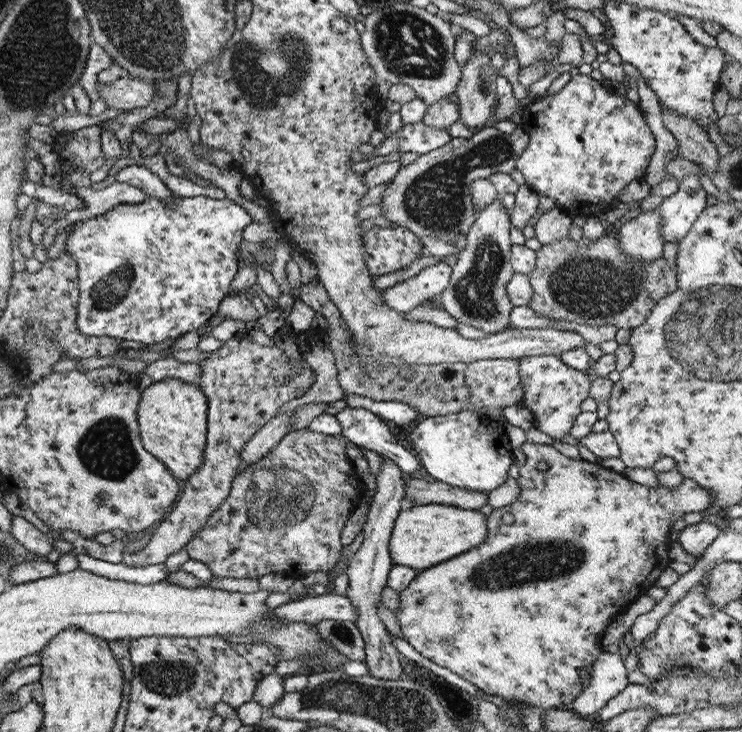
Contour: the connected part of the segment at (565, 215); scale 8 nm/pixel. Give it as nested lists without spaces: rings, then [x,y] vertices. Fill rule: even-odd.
[[[556,206],[543,213],[534,225],[534,237],[542,244],[567,237],[572,224],[572,215]]]

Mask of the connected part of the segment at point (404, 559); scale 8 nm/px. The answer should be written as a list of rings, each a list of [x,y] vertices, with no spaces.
[[[446,504],[415,505],[409,510],[401,510],[394,522],[390,536],[390,557],[394,566],[408,566],[418,572],[422,572],[441,564],[442,561],[450,560],[459,554],[468,552],[472,548],[480,546],[488,536],[486,515],[480,510],[467,510]]]

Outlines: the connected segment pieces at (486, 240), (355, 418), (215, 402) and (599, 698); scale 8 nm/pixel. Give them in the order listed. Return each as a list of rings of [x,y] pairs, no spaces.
[[[500,195],[478,210],[464,250],[458,253],[458,261],[451,267],[449,283],[439,297],[442,308],[454,316],[457,322],[470,324],[490,335],[511,328],[510,313],[514,307],[506,292],[506,283],[515,273],[510,264],[512,224],[506,210]]]
[[[345,407],[335,415],[342,426],[342,436],[390,458],[406,476],[418,475],[421,463],[416,454],[406,450],[390,433],[390,424],[372,411],[362,407]]]
[[[248,332],[237,333],[236,336],[227,340],[214,350],[209,358],[200,361],[200,380],[199,386],[208,399],[207,410],[207,442],[205,447],[205,460],[203,466],[190,476],[182,490],[182,496],[174,510],[167,514],[164,521],[154,527],[153,536],[143,549],[135,553],[124,553],[122,562],[131,568],[148,567],[151,565],[165,564],[166,558],[175,552],[180,552],[204,528],[208,522],[208,516],[212,515],[229,496],[232,481],[235,480],[237,469],[241,464],[240,452],[244,444],[251,440],[252,436],[264,426],[272,417],[275,416],[278,408],[285,402],[304,395],[312,384],[316,382],[316,373],[306,362],[304,350],[301,359],[289,359],[284,351],[278,347],[275,336],[268,336],[274,340],[274,346],[264,346],[254,343],[249,339]]]
[[[602,652],[594,660],[592,668],[590,683],[572,702],[572,708],[583,715],[599,712],[629,683],[630,666],[620,653]]]

